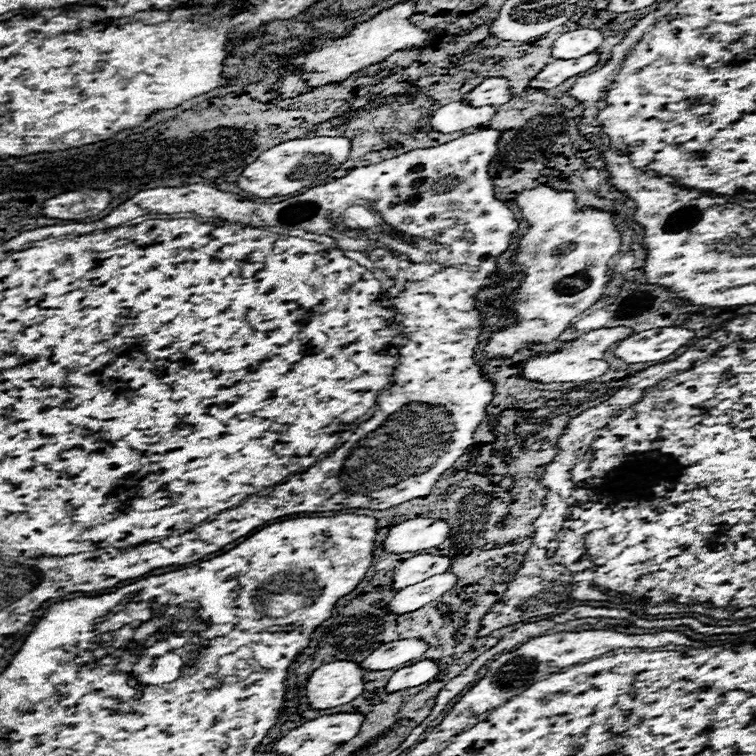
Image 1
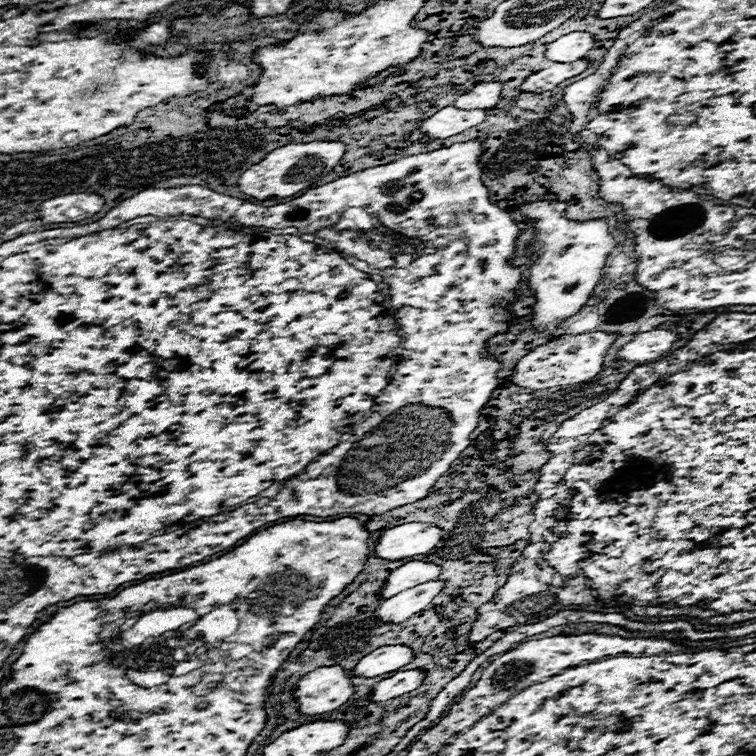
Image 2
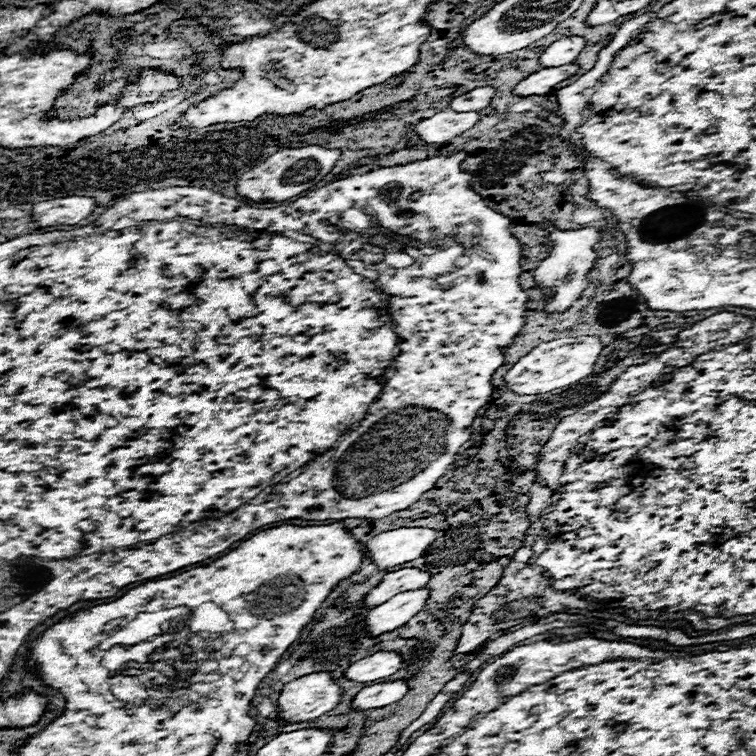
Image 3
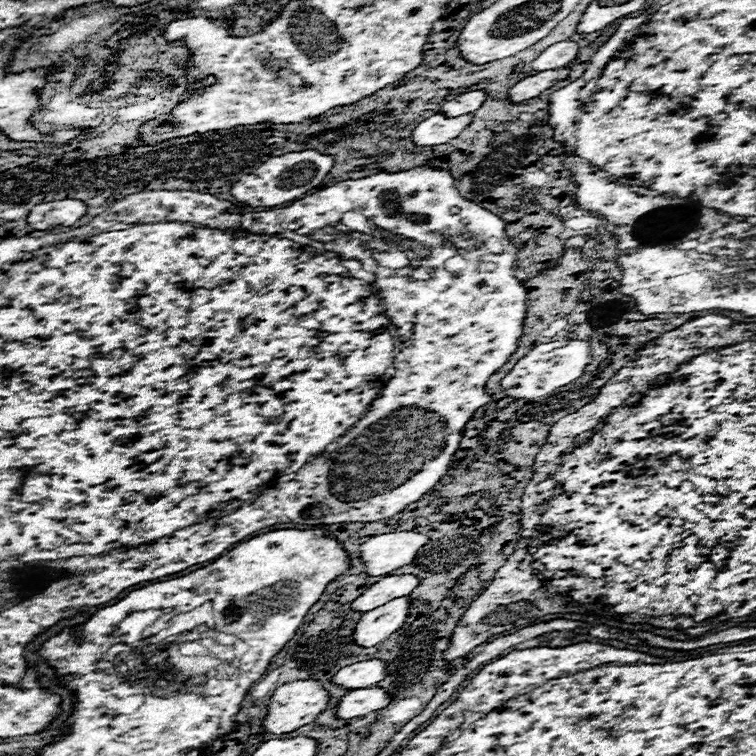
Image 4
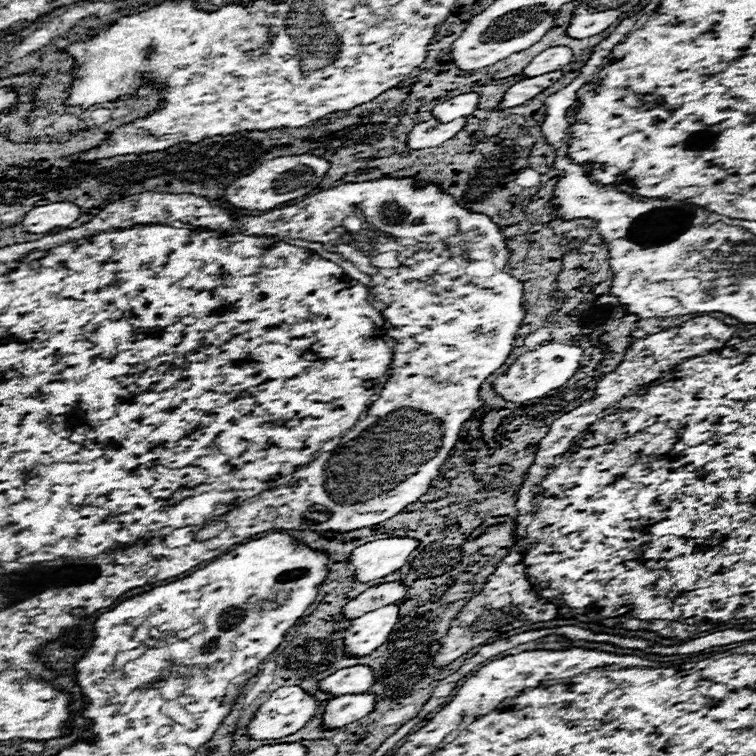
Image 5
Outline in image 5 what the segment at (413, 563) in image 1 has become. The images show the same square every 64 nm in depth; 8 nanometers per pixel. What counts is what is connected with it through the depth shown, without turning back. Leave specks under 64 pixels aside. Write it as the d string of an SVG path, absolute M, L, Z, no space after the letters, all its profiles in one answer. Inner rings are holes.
M398 582L380 584L380 586L374 586L374 588L368 588L358 598L350 600L342 608L342 614L344 614L346 620L354 620L356 616L362 616L364 612L372 612L376 608L382 608L384 604L394 604L394 602L402 600L404 594L406 594L406 588Z

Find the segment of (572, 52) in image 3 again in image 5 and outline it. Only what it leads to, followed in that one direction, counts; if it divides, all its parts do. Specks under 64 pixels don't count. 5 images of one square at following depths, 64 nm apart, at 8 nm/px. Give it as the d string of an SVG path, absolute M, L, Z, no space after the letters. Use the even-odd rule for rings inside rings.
M554 46L540 52L532 62L522 70L522 76L540 76L544 72L562 70L566 64L572 62L572 52L566 46Z

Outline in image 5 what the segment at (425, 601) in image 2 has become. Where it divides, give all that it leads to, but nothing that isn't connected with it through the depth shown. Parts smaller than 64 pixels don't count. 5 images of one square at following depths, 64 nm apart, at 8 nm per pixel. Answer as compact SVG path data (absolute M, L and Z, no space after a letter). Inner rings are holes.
M390 604L374 612L352 620L352 626L344 632L344 654L346 656L366 656L372 654L398 622L398 606Z

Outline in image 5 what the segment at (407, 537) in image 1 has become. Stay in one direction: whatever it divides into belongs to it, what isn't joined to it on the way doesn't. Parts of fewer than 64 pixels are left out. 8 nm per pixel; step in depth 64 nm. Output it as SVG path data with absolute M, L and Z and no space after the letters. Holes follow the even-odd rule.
M386 538L358 546L350 554L354 566L354 580L370 582L390 572L400 570L408 562L408 554L418 546L412 538Z

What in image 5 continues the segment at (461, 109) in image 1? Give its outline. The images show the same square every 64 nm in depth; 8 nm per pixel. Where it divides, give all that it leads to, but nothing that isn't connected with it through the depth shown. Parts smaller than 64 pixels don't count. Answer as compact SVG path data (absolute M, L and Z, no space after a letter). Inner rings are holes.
M430 118L430 120L420 122L412 128L406 144L410 150L434 148L434 146L440 146L442 142L454 138L464 126L466 126L466 118L456 118L456 120L446 122L446 124L438 122L436 118Z

